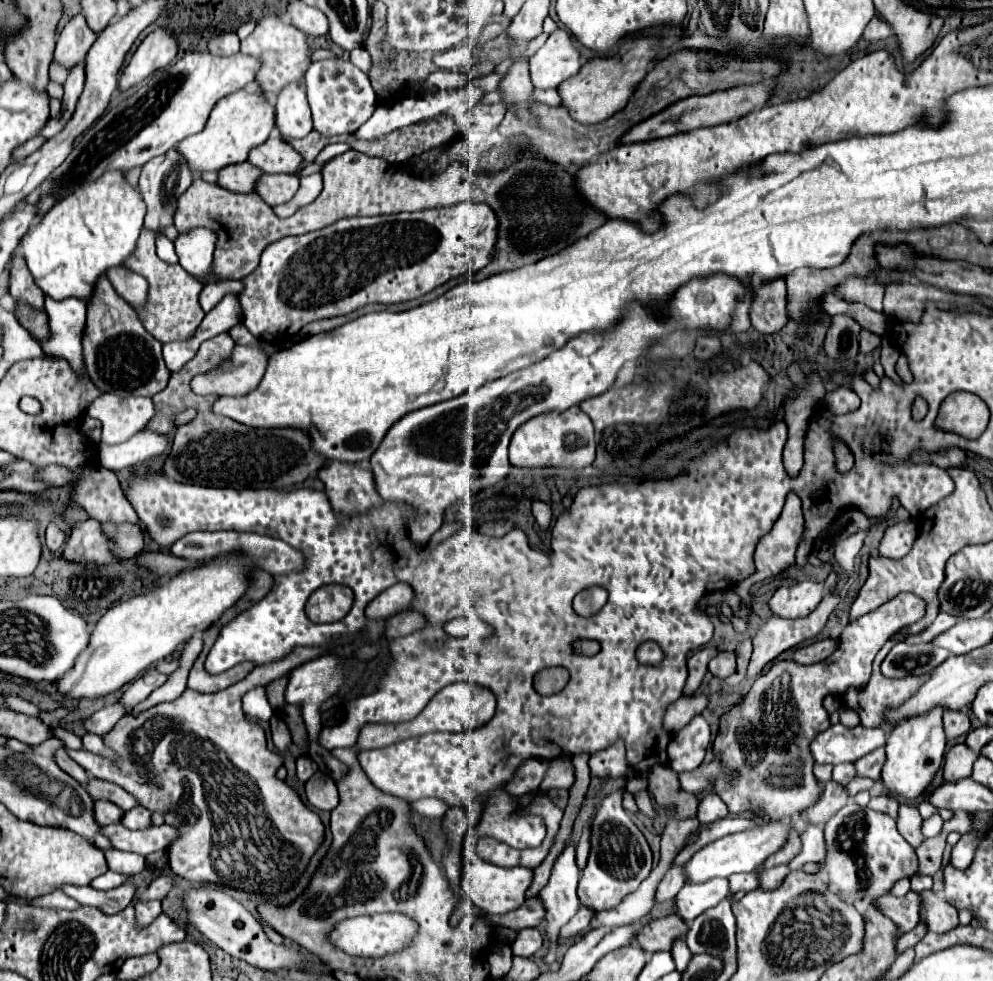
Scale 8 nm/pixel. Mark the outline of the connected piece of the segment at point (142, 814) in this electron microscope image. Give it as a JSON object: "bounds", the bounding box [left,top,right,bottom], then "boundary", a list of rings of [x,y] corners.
{"bounds":[120,806,150,830],"boundary":[[[136,806],[136,810],[124,812],[124,818],[120,820],[120,824],[126,828],[132,828],[132,830],[150,828],[150,812],[144,810],[142,806]]]}

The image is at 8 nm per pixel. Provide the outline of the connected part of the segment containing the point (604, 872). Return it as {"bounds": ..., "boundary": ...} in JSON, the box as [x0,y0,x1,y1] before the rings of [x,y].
{"bounds":[578,790,652,912],"boundary":[[[624,790],[608,794],[592,820],[590,858],[578,882],[578,898],[582,906],[590,908],[592,912],[616,908],[626,894],[634,892],[640,886],[640,882],[648,878],[652,870],[650,846],[642,836],[642,832],[636,828],[636,824],[626,814],[626,810],[622,808],[622,796]]]}

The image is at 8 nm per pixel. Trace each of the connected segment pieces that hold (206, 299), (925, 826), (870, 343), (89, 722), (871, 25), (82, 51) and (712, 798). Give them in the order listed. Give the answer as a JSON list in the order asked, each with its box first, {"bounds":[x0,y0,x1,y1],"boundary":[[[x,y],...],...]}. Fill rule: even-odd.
[{"bounds":[199,280,242,313],"boundary":[[[226,280],[215,284],[207,284],[199,295],[199,303],[205,313],[208,313],[228,293],[238,294],[242,291],[240,280]]]},{"bounds":[922,812,944,838],"boundary":[[[934,812],[928,820],[924,820],[924,822],[922,822],[922,834],[924,834],[924,836],[928,836],[928,838],[930,838],[930,836],[940,834],[942,822],[944,822],[944,820],[940,818],[940,814],[938,814],[938,812]]]},{"bounds":[860,330,882,352],"boundary":[[[862,330],[860,332],[860,352],[872,352],[876,346],[880,346],[882,338],[878,334],[872,334],[870,330]]]},{"bounds":[84,704,128,736],"boundary":[[[122,704],[106,706],[106,708],[94,712],[90,718],[84,720],[84,730],[90,732],[90,734],[104,736],[106,732],[110,732],[110,730],[114,728],[114,724],[116,724],[126,712],[128,712],[128,710],[126,710]]]},{"bounds":[862,14,892,42],"boundary":[[[874,14],[874,18],[868,22],[862,38],[870,40],[870,42],[878,42],[882,38],[888,38],[890,34],[892,34],[892,28],[888,26],[888,22],[884,22],[884,18],[880,18],[878,14]]]},{"bounds":[54,14,98,68],"boundary":[[[76,14],[58,36],[54,60],[64,64],[66,68],[76,66],[78,62],[82,62],[86,58],[86,54],[96,38],[98,38],[98,34],[90,30],[84,14]]]},{"bounds":[698,794,728,822],"boundary":[[[716,794],[704,796],[704,800],[700,802],[700,808],[698,808],[700,822],[714,822],[714,820],[726,818],[726,816],[728,816],[728,808]]]}]

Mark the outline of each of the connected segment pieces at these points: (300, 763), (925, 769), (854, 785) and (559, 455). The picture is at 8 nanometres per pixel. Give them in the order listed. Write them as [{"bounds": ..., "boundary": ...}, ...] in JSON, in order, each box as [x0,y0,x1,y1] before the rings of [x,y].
[{"bounds":[296,757,317,782],"boundary":[[[307,757],[296,759],[296,776],[300,782],[306,782],[317,770],[317,764],[314,761],[307,760]]]},{"bounds":[882,706,946,800],"boundary":[[[940,706],[936,710],[928,710],[928,714],[916,714],[916,718],[904,718],[886,740],[886,764],[882,768],[884,786],[898,798],[914,800],[918,798],[926,786],[932,782],[934,774],[944,762],[946,750],[946,736],[942,726],[942,712]]]},{"bounds":[846,777,875,797],"boundary":[[[855,777],[846,786],[849,796],[854,797],[858,792],[870,790],[875,781],[867,777]]]},{"bounds":[510,406,596,466],"boundary":[[[578,406],[564,414],[538,414],[532,422],[526,422],[516,430],[510,442],[510,462],[514,466],[590,466],[596,458],[594,428]]]}]

